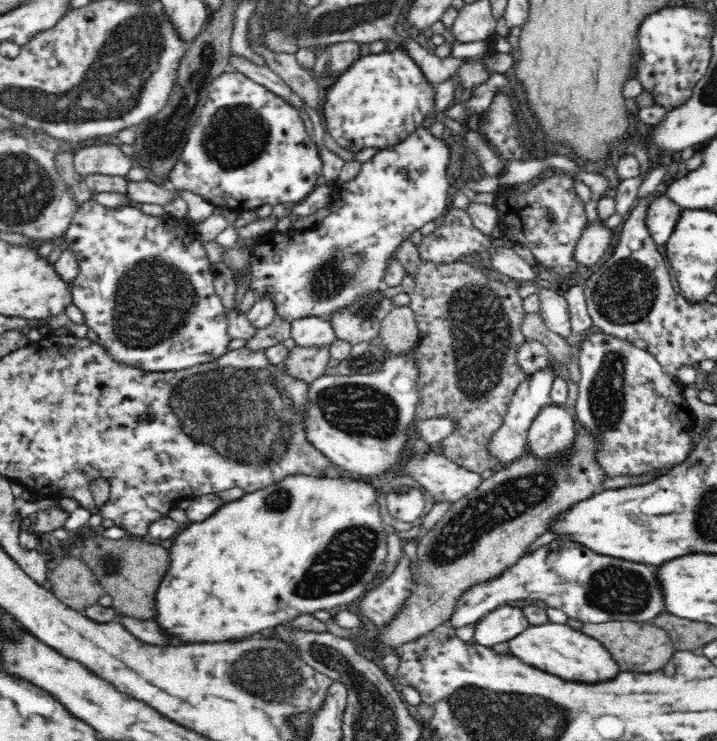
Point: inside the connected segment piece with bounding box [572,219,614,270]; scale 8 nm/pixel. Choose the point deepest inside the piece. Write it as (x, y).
(595, 239)

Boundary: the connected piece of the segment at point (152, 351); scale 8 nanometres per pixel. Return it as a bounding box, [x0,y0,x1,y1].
[61,198,228,372]

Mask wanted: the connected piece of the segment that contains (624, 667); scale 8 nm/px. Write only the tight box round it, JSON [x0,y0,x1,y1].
[583,621,674,673]

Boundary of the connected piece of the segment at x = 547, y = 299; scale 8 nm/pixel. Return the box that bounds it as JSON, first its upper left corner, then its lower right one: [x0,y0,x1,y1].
[537,286,573,338]

